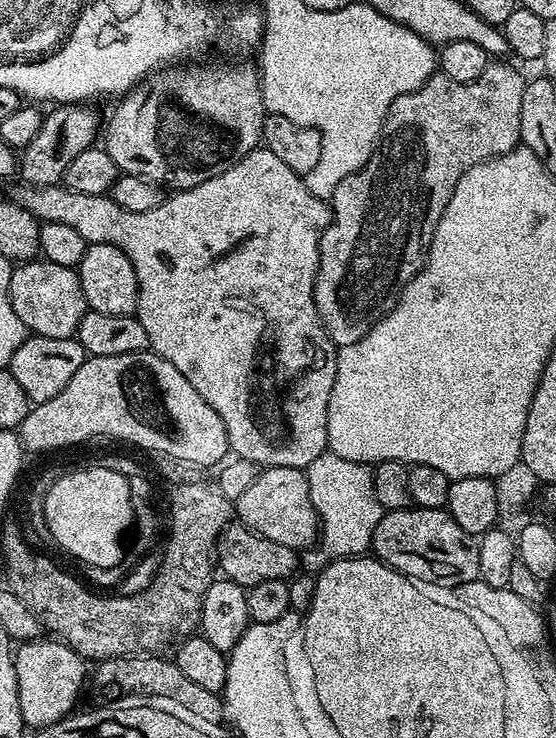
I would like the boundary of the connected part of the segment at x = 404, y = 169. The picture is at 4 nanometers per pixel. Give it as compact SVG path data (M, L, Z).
M489 62L486 70L482 70L482 74L478 78L474 78L474 82L454 82L442 74L433 74L418 90L394 98L394 102L384 119L380 139L377 140L376 147L372 150L372 157L357 172L342 178L342 182L338 182L338 190L334 190L330 201L332 220L320 239L320 261L314 282L314 302L318 306L320 321L324 324L324 329L328 332L328 337L333 344L345 348L354 342L358 342L398 303L400 296L404 293L404 288L424 266L432 235L438 226L438 218L442 218L442 210L446 210L446 206L454 194L454 186L458 186L462 174L466 174L466 170L478 166L484 160L491 160L493 156L505 156L507 152L512 151L520 144L522 90L526 80L525 77L520 77L520 72L515 68L515 66L517 67L515 63L512 63L513 65L504 63L508 62Z

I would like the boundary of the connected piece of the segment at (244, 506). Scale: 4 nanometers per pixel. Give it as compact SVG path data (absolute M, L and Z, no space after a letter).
M278 466L257 471L254 483L242 494L242 498L234 502L234 512L239 523L245 524L262 538L270 538L270 542L297 550L311 549L317 543L320 519L310 502L310 486L305 469Z

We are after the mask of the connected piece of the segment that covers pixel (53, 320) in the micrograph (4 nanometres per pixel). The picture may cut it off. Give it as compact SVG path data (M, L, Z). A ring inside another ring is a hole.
M37 258L13 267L9 286L10 305L28 330L46 338L75 337L76 328L89 311L82 294L79 271L66 266L54 266L54 262Z

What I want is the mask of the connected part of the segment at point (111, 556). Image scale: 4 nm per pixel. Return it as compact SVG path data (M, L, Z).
M110 466L104 468L80 468L77 472L68 472L57 475L55 482L50 486L49 492L45 496L45 526L49 528L49 534L53 541L57 540L66 551L72 556L77 556L84 564L93 564L96 568L112 568L120 559L123 558L124 552L126 556L126 536L124 540L124 531L133 527L132 519L132 495L130 494L130 486L128 485L128 477L120 472L115 472Z

